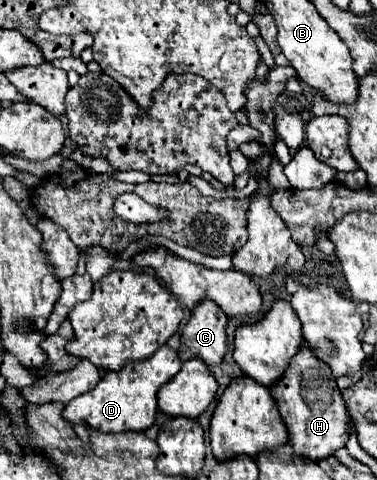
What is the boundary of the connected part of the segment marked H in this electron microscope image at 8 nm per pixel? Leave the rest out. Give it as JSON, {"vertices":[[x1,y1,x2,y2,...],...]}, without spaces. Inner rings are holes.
{"vertices":[[302,346,302,350,290,362,280,382,270,386,270,394,288,428,290,446,298,456,318,462,346,446,350,438,350,416,340,396,340,388,336,386,332,372,326,370,326,366,322,366,322,362,318,362,318,358,306,350,306,346]]}

